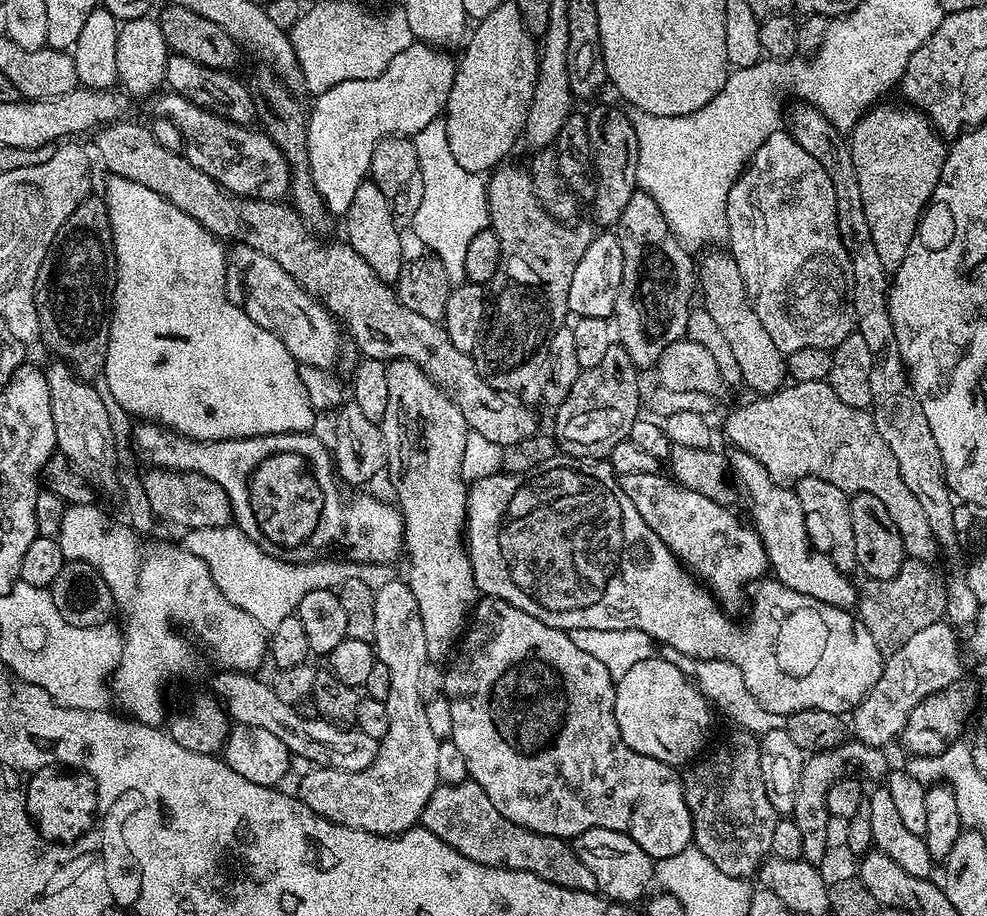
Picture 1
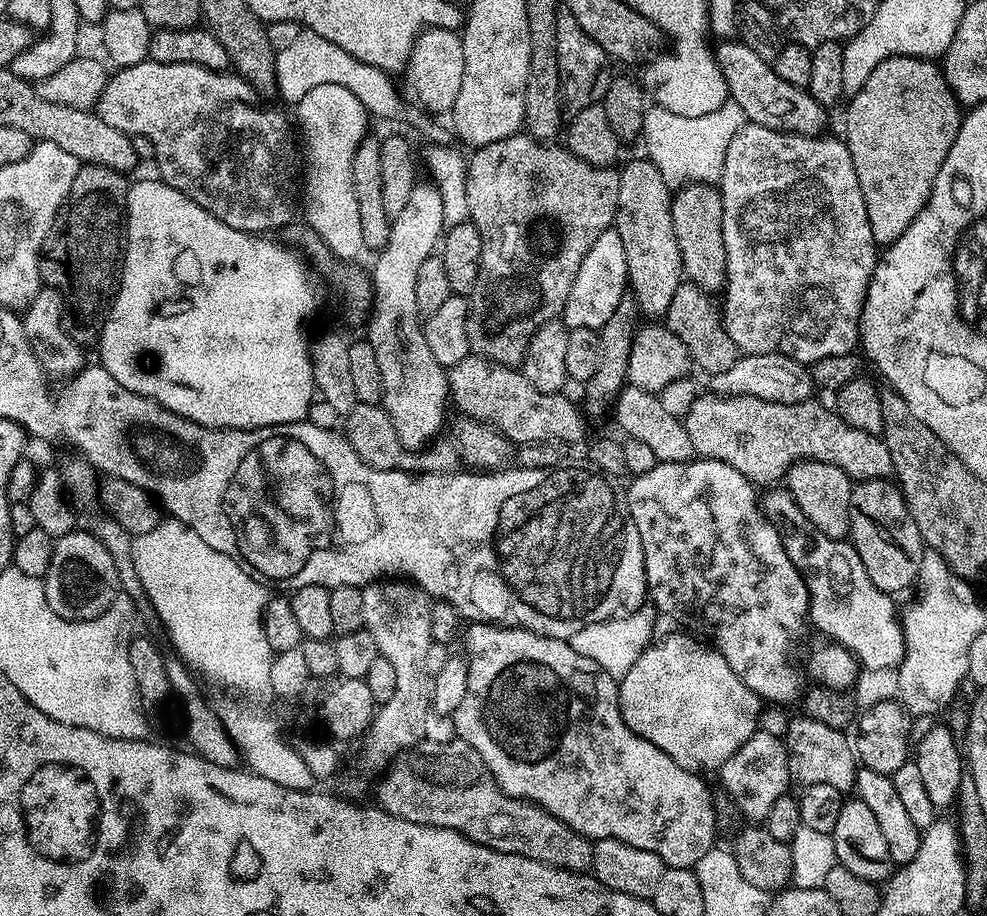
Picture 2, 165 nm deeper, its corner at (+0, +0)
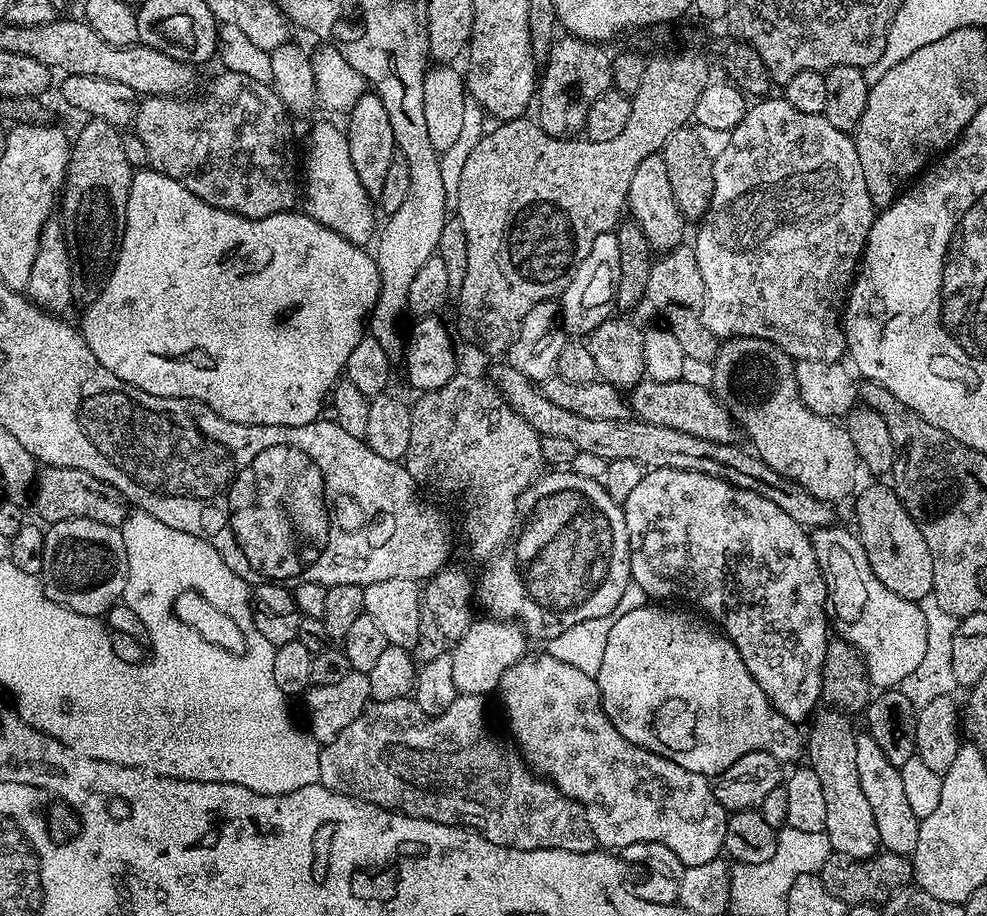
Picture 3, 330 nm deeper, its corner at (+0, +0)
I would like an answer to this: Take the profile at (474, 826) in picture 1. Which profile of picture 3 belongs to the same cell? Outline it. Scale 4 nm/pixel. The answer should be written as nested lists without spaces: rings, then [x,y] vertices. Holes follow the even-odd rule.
[[[457,694],[454,702],[450,702],[450,706],[446,710],[442,710],[442,714],[437,716],[428,716],[421,708],[415,707],[411,699],[391,700],[390,702],[377,700],[369,703],[364,713],[358,718],[354,718],[354,722],[350,722],[350,726],[346,726],[346,730],[342,730],[342,734],[338,734],[338,738],[334,738],[334,742],[321,747],[320,761],[318,762],[319,783],[325,784],[326,787],[338,794],[346,794],[356,800],[365,800],[371,804],[377,804],[380,808],[399,809],[405,816],[413,816],[419,820],[429,820],[439,824],[455,824],[461,828],[479,832],[480,835],[498,846],[517,848],[518,850],[597,851],[598,845],[594,838],[594,830],[590,830],[590,822],[586,822],[586,814],[580,803],[577,800],[571,800],[568,796],[563,796],[550,781],[545,780],[543,776],[536,775],[525,764],[523,756],[515,747],[509,746],[507,748],[506,745],[496,741],[495,734],[488,732],[488,724],[484,721],[484,703],[486,703],[485,697]]]

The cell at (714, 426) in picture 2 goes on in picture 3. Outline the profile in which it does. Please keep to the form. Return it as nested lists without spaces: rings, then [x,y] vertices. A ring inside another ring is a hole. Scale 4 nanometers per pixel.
[[[688,378],[674,382],[654,382],[645,379],[635,385],[630,396],[630,408],[639,419],[646,424],[666,426],[670,430],[682,430],[682,434],[694,434],[694,438],[702,438],[719,444],[731,444],[738,436],[738,428],[723,404],[712,395],[707,387],[691,384]]]

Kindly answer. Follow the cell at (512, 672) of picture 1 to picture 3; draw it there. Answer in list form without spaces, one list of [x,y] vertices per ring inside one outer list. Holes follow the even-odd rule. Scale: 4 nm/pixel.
[[[525,654],[502,674],[499,696],[508,728],[516,739],[515,747],[525,764],[550,781],[563,796],[580,803],[601,849],[622,850],[634,846],[634,842],[658,842],[669,848],[685,868],[702,866],[702,862],[717,859],[724,852],[729,813],[716,801],[709,777],[694,774],[694,770],[686,770],[686,766],[678,766],[678,762],[670,762],[649,748],[622,738],[604,713],[593,677],[574,670],[574,666],[566,666],[566,662],[558,662],[553,656]]]

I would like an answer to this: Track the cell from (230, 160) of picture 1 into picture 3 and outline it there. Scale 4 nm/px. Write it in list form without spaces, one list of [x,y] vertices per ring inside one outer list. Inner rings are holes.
[[[220,70],[220,73],[213,78],[212,85],[208,88],[208,93],[206,93],[201,100],[192,101],[184,99],[188,98],[177,98],[174,96],[146,96],[139,101],[138,111],[134,121],[134,131],[138,138],[142,138],[142,142],[146,146],[149,165],[151,165],[155,171],[166,174],[170,178],[174,178],[174,182],[186,186],[186,190],[190,190],[190,194],[202,198],[202,202],[206,202],[210,206],[221,208],[227,212],[233,212],[239,216],[245,216],[246,218],[254,218],[255,220],[258,218],[270,218],[270,214],[291,212],[297,207],[298,156],[296,160],[296,144],[292,141],[293,117],[290,115],[287,106],[285,106],[285,104],[278,98],[276,89],[272,87],[271,83],[263,80],[255,80],[246,74]]]

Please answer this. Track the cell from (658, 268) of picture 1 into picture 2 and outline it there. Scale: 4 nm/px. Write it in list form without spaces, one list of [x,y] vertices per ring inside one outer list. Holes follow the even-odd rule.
[[[647,158],[632,160],[625,168],[619,169],[620,181],[618,182],[618,206],[614,227],[618,238],[622,238],[622,250],[626,250],[626,270],[628,271],[628,288],[631,299],[637,309],[644,312],[648,318],[663,317],[664,311],[674,298],[674,290],[682,282],[684,267],[682,254],[678,250],[678,238],[674,238],[674,222],[672,221],[672,197],[670,185],[664,181],[662,174],[658,174],[658,166]]]

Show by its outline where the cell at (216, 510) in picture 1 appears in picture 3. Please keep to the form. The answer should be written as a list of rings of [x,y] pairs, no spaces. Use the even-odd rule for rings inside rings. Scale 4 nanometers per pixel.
[[[45,467],[37,475],[34,489],[34,505],[39,519],[45,525],[51,526],[63,520],[74,518],[90,518],[94,522],[102,522],[106,526],[119,528],[130,515],[128,499],[114,486],[102,482],[102,478],[94,478],[86,470],[77,468]]]

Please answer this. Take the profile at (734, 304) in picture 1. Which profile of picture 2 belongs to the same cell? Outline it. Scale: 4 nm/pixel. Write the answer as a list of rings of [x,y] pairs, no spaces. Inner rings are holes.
[[[691,182],[677,187],[672,197],[672,221],[674,238],[678,238],[678,250],[682,254],[684,276],[696,284],[702,291],[716,294],[723,289],[726,270],[726,246],[722,238],[722,198],[719,187],[710,184],[693,184]]]

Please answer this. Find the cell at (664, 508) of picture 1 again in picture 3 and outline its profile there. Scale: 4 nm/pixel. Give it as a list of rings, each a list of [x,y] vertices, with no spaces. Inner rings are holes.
[[[654,468],[645,471],[642,482],[638,482],[638,487],[630,493],[630,498],[622,502],[624,517],[626,518],[626,534],[630,542],[630,570],[632,571],[631,583],[636,584],[644,591],[645,597],[654,599],[656,602],[668,602],[673,596],[676,600],[685,600],[693,609],[699,610],[713,625],[718,626],[733,646],[742,654],[742,662],[746,662],[746,670],[762,686],[766,698],[790,722],[800,726],[817,711],[822,697],[822,666],[826,658],[826,646],[830,639],[830,613],[826,607],[828,602],[828,591],[822,570],[818,566],[818,558],[814,558],[814,546],[812,537],[786,510],[778,510],[770,498],[762,498],[750,490],[734,488],[724,480],[718,479],[710,474],[701,472],[691,472],[690,470],[674,470],[673,468]]]

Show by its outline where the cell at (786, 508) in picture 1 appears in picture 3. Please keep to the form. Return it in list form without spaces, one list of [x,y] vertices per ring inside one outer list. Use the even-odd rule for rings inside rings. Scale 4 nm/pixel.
[[[829,526],[813,528],[810,535],[814,546],[814,558],[818,558],[818,566],[824,575],[828,591],[827,609],[830,613],[834,632],[839,639],[850,642],[860,652],[864,664],[868,667],[868,676],[873,685],[880,690],[892,690],[903,680],[914,674],[914,669],[922,662],[926,654],[926,618],[915,600],[903,600],[894,594],[894,590],[886,590],[882,582],[874,574],[870,562],[866,558],[864,543],[855,531],[847,532],[844,528]]]

